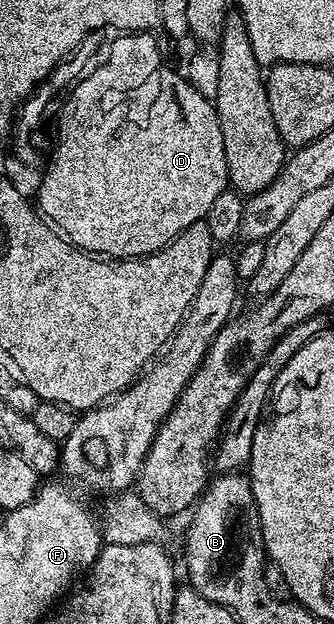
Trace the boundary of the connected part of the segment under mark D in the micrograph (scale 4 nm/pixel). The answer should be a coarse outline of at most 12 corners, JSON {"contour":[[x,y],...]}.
{"contour":[[154,32],[65,113],[38,212],[159,253],[229,185],[215,106]]}

